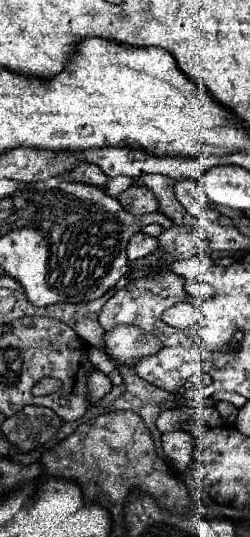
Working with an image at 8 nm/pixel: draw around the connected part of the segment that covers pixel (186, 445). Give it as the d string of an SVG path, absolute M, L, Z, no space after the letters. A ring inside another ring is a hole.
M169 431L163 433L163 453L173 461L179 473L187 473L189 465L193 463L195 453L195 437L187 431Z

